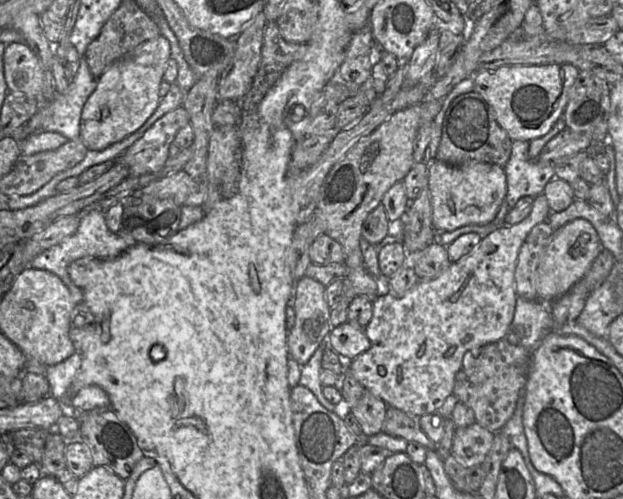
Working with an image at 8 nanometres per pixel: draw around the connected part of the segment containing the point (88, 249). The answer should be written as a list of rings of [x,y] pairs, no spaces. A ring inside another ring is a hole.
[[[90,209],[81,215],[79,227],[74,234],[39,254],[32,260],[29,267],[45,270],[58,276],[68,287],[73,302],[78,304],[83,302],[83,291],[71,281],[68,274],[68,266],[75,260],[85,257],[98,259],[116,258],[136,243],[135,240],[128,236],[119,236],[117,233],[112,233],[106,225],[104,211]]]

